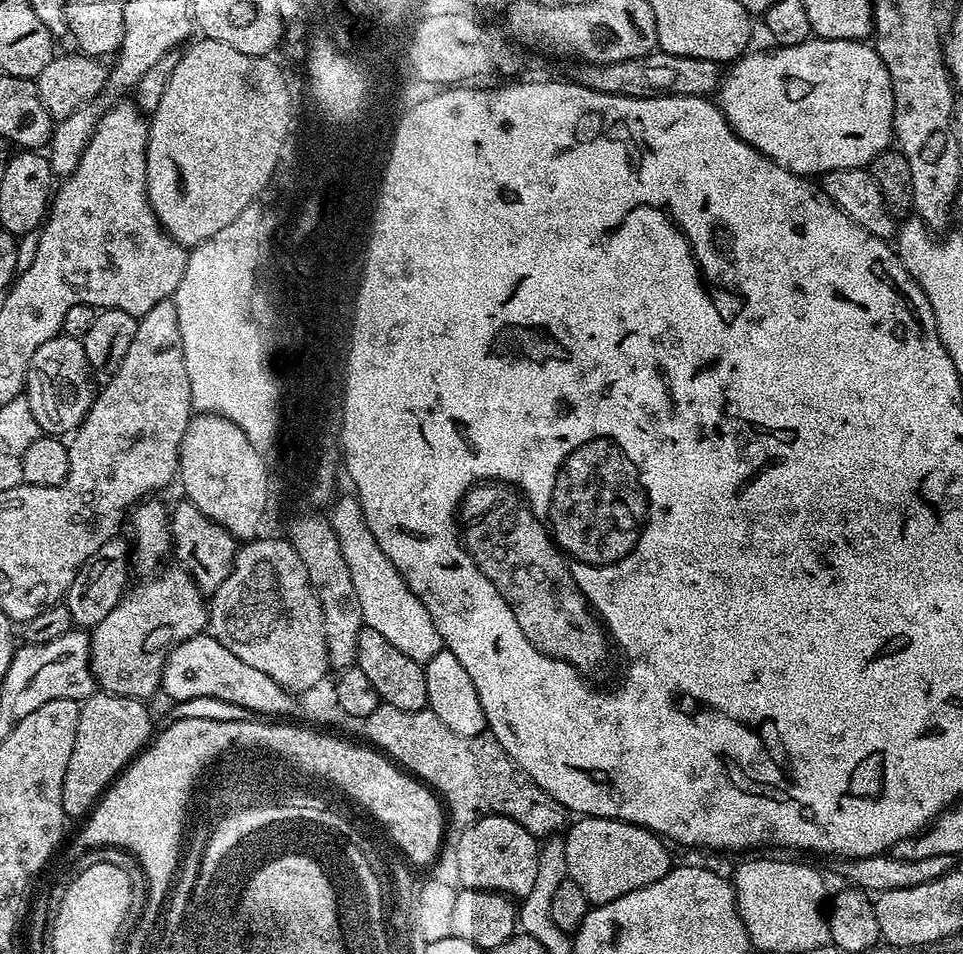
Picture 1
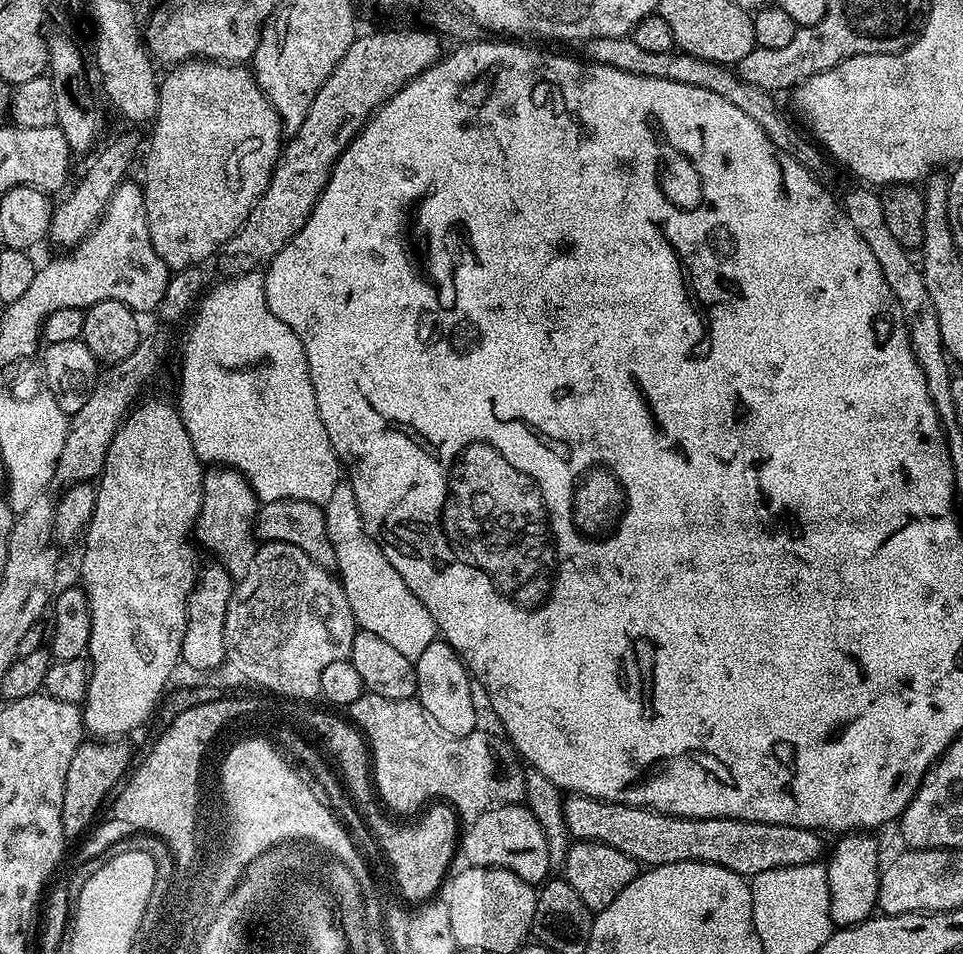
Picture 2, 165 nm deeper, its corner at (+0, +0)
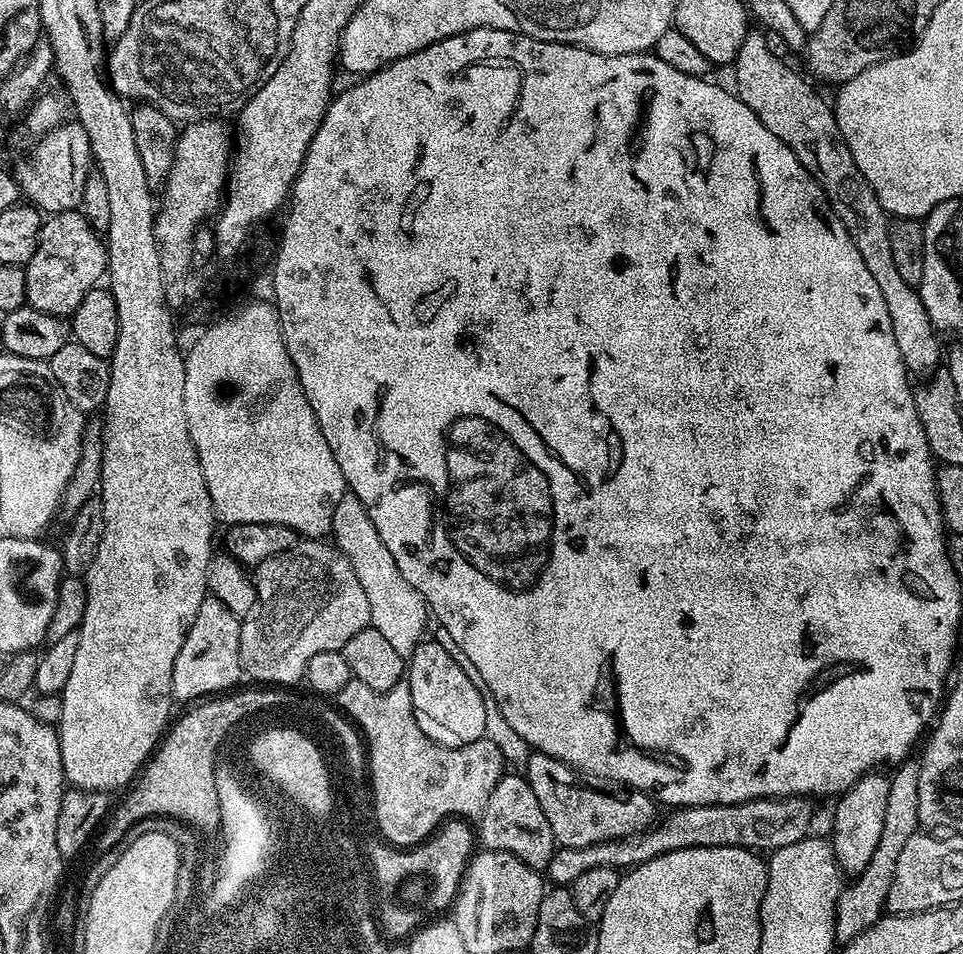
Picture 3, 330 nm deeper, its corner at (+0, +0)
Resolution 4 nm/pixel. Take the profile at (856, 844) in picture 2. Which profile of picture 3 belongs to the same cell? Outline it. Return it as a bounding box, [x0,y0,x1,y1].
[832,770,890,874]

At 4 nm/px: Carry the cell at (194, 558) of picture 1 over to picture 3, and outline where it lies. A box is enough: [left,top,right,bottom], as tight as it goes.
[172,594,242,702]

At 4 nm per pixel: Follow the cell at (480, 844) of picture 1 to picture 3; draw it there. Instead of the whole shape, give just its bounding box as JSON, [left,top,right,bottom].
[478,774,558,870]

